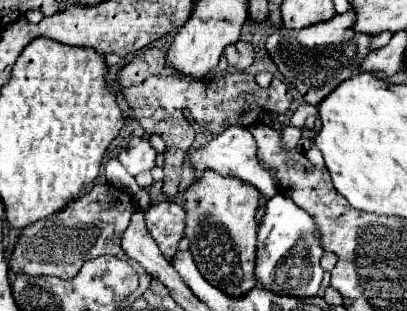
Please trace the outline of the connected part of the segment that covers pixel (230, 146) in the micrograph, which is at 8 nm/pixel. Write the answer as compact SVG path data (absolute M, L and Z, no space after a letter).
M229 127L225 133L213 137L211 141L207 141L201 147L197 147L189 155L191 155L191 167L195 169L195 179L201 179L203 171L209 169L209 171L215 171L215 173L225 175L225 177L241 179L243 183L253 185L253 187L256 187L259 191L262 191L262 194L268 197L274 196L281 190L276 180L270 176L259 162L257 158L257 145L253 143L253 135L251 135L251 131L247 127Z

